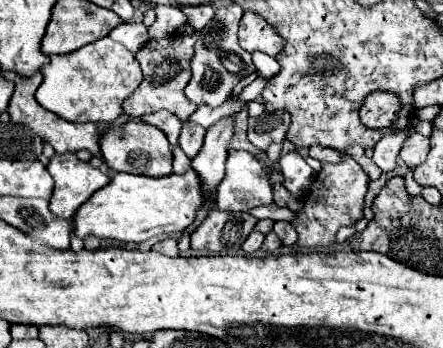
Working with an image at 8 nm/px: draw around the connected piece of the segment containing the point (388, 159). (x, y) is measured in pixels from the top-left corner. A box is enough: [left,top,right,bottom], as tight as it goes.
[373,117,417,171]

